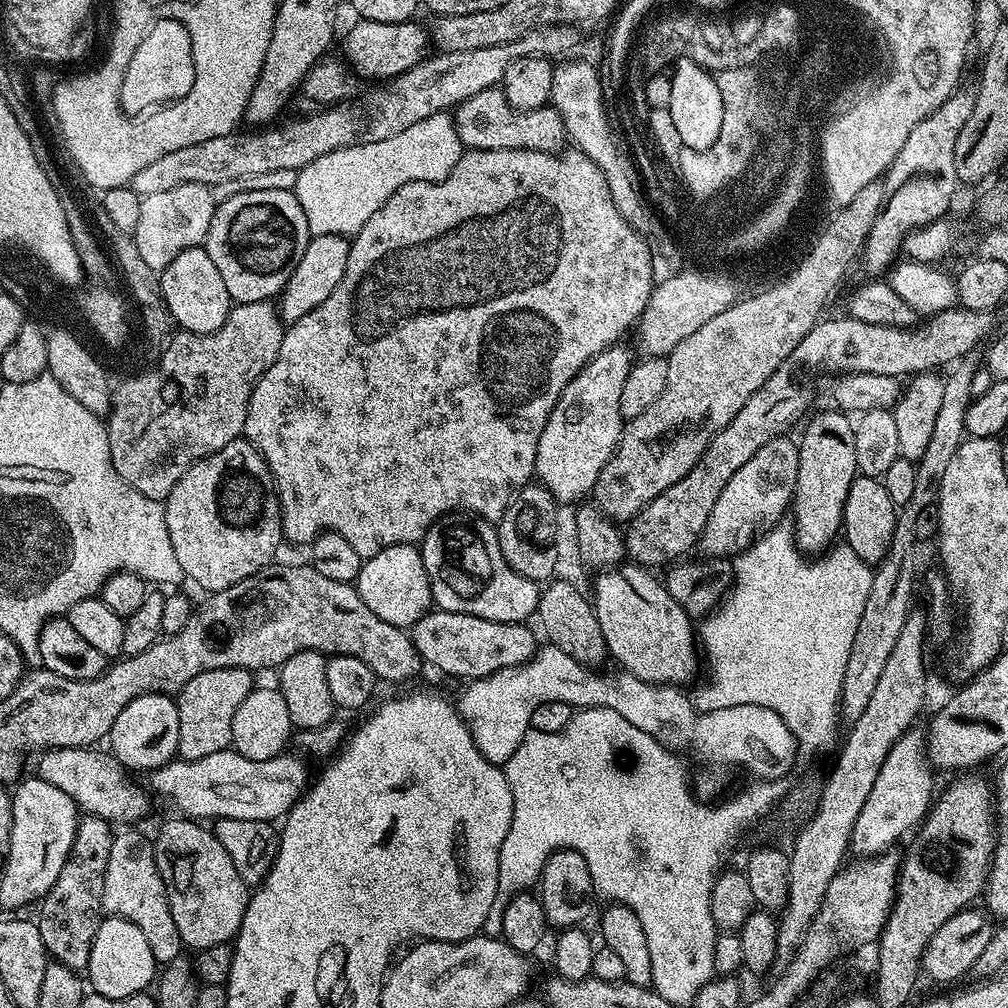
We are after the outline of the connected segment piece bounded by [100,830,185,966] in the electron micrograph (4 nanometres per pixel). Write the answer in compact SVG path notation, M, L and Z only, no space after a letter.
M120 830L112 837L110 862L106 862L100 906L108 916L134 922L134 926L146 934L146 942L150 942L150 954L154 954L157 965L163 966L174 962L174 958L182 954L185 945L174 924L166 886L163 885L162 874L155 862L153 841L140 832L132 831L136 830Z

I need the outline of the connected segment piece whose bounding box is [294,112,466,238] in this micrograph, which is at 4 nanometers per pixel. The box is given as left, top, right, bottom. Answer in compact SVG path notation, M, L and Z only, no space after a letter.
M439 112L430 118L422 118L422 122L414 122L414 126L402 130L402 134L394 134L394 138L382 138L382 142L369 144L352 144L348 148L314 158L310 166L299 169L294 176L294 191L298 202L302 202L309 233L312 236L355 236L356 231L368 221L370 214L386 203L390 194L410 182L438 182L446 178L465 151L458 138L455 119L448 112Z

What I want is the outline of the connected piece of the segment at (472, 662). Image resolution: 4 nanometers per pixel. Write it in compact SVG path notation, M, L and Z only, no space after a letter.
M429 610L419 622L413 624L410 629L412 645L425 665L437 668L448 676L461 676L464 682L481 680L484 676L494 674L503 668L525 664L537 650L537 633L528 629L527 623L503 624L502 622L490 622L486 618L474 618L474 614L454 614L453 612L441 612Z

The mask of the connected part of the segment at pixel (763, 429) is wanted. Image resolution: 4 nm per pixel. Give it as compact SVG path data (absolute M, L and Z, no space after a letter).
M957 306L931 313L925 319L928 320L925 324L920 322L911 328L896 328L893 324L871 324L856 320L847 314L841 314L837 320L821 319L810 330L810 334L806 334L806 338L802 338L802 342L794 346L790 358L786 358L786 362L782 362L782 366L778 366L778 370L774 370L774 374L770 374L770 378L766 378L766 382L762 382L762 386L758 386L758 390L754 390L754 394L746 398L746 406L742 406L742 410L738 410L738 414L730 418L725 428L718 430L718 434L714 434L714 438L708 443L694 467L678 482L674 482L670 490L662 490L658 498L654 498L637 516L628 521L623 529L627 559L649 570L656 570L656 567L666 560L674 562L679 558L687 557L691 553L688 551L697 547L700 534L710 518L710 510L714 510L714 502L718 502L718 494L722 494L726 482L730 482L730 478L734 478L739 468L744 463L750 462L750 458L754 458L754 454L758 454L758 450L762 450L766 442L785 435L791 424L798 423L799 425L802 417L809 411L807 408L812 404L812 392L804 385L803 380L804 371L807 368L825 368L828 374L865 372L866 374L886 374L897 378L908 378L917 373L935 373L940 370L938 368L947 369L972 354L972 351L987 336L988 331L990 331L989 334L993 331L992 318L994 318L992 312L979 312Z

